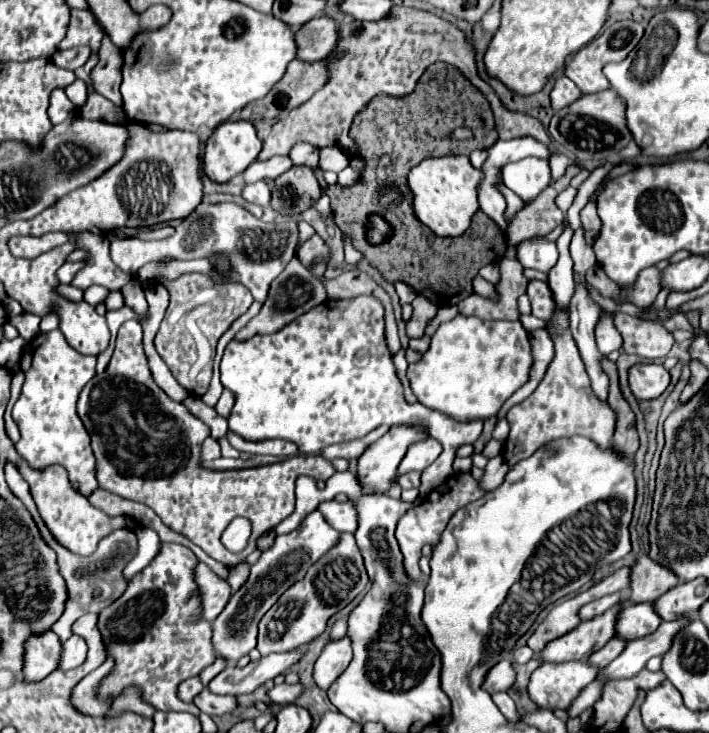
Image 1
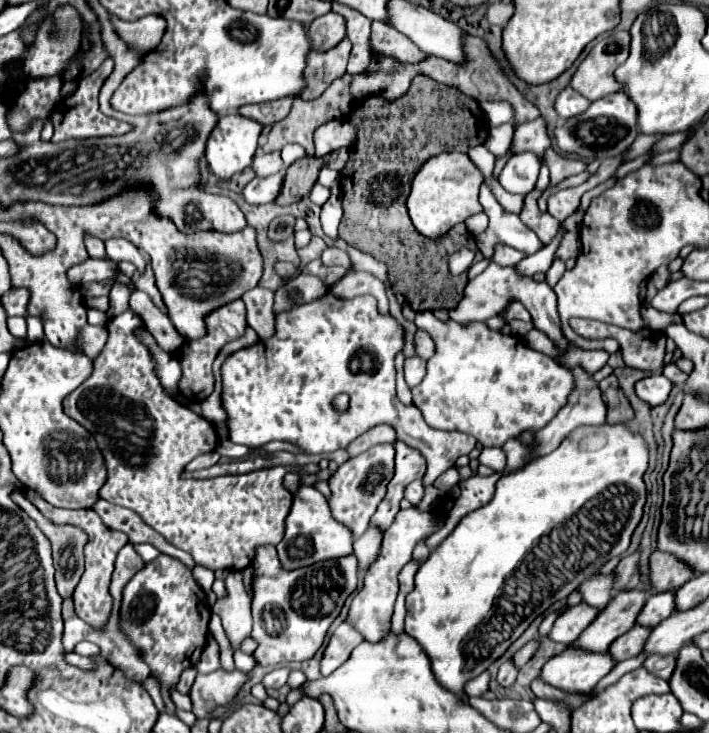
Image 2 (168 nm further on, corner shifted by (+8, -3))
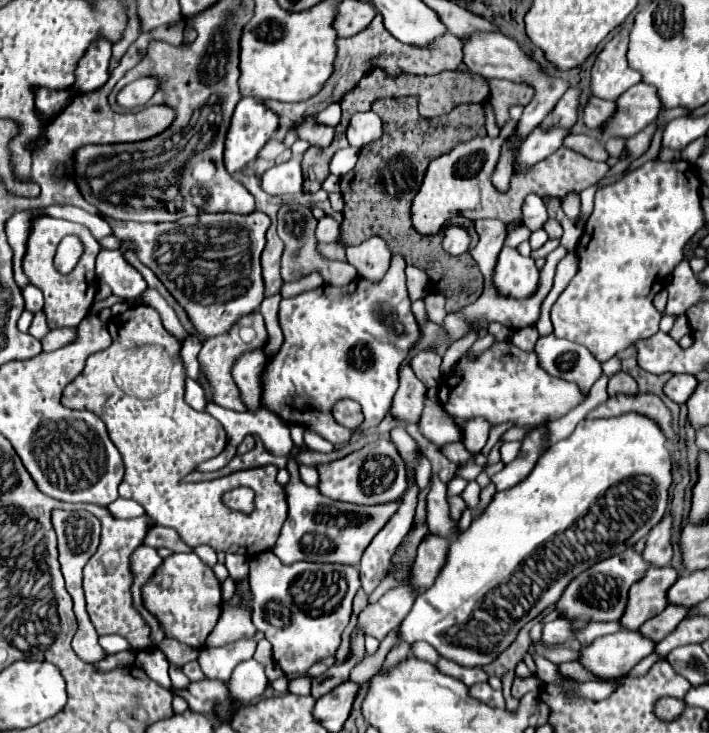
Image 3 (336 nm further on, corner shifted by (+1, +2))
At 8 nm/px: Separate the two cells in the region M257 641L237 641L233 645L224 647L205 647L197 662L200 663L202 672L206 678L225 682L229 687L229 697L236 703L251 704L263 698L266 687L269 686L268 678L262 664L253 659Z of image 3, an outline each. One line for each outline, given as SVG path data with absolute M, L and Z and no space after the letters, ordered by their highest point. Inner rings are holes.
M243 640L224 647L205 647L199 654L197 662L200 663L206 678L222 681L228 685L237 666L241 665L241 662L253 659L256 645L257 641Z
M254 659L241 662L234 670L231 681L228 681L229 697L241 704L255 703L263 698L269 686L264 667Z

